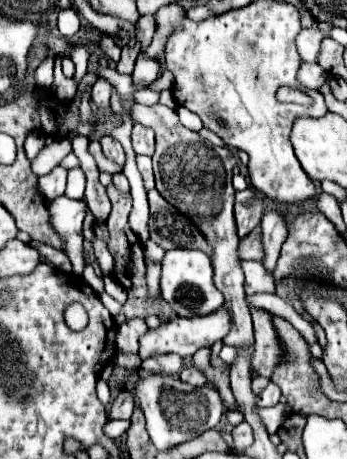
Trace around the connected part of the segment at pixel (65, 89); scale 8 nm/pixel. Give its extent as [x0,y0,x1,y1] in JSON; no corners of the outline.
[51,57,77,101]

